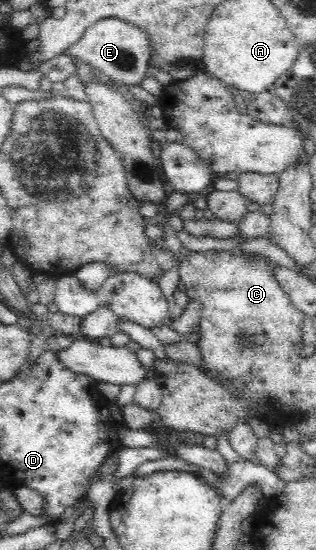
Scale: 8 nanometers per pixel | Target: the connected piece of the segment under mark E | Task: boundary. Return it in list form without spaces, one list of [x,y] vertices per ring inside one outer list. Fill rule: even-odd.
[[[117,17],[94,22],[83,32],[80,39],[67,49],[67,53],[89,63],[104,79],[126,85],[140,85],[153,67],[147,34],[137,25]]]

